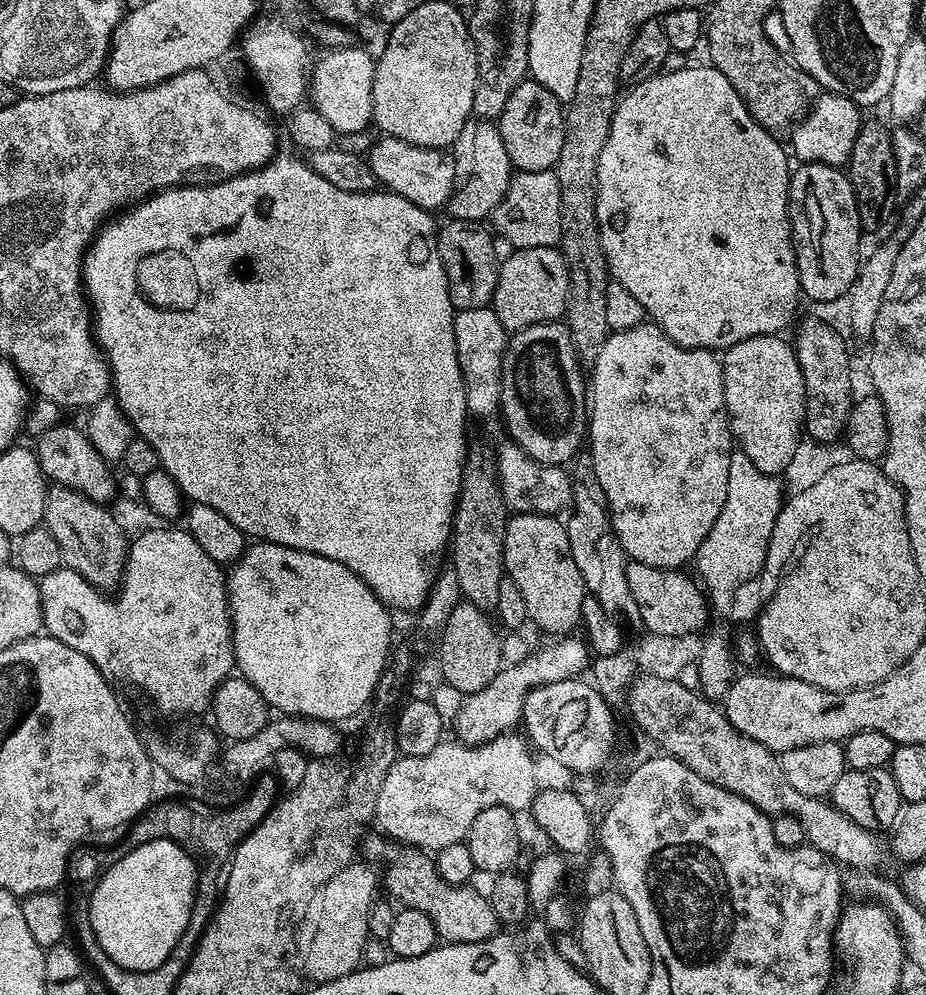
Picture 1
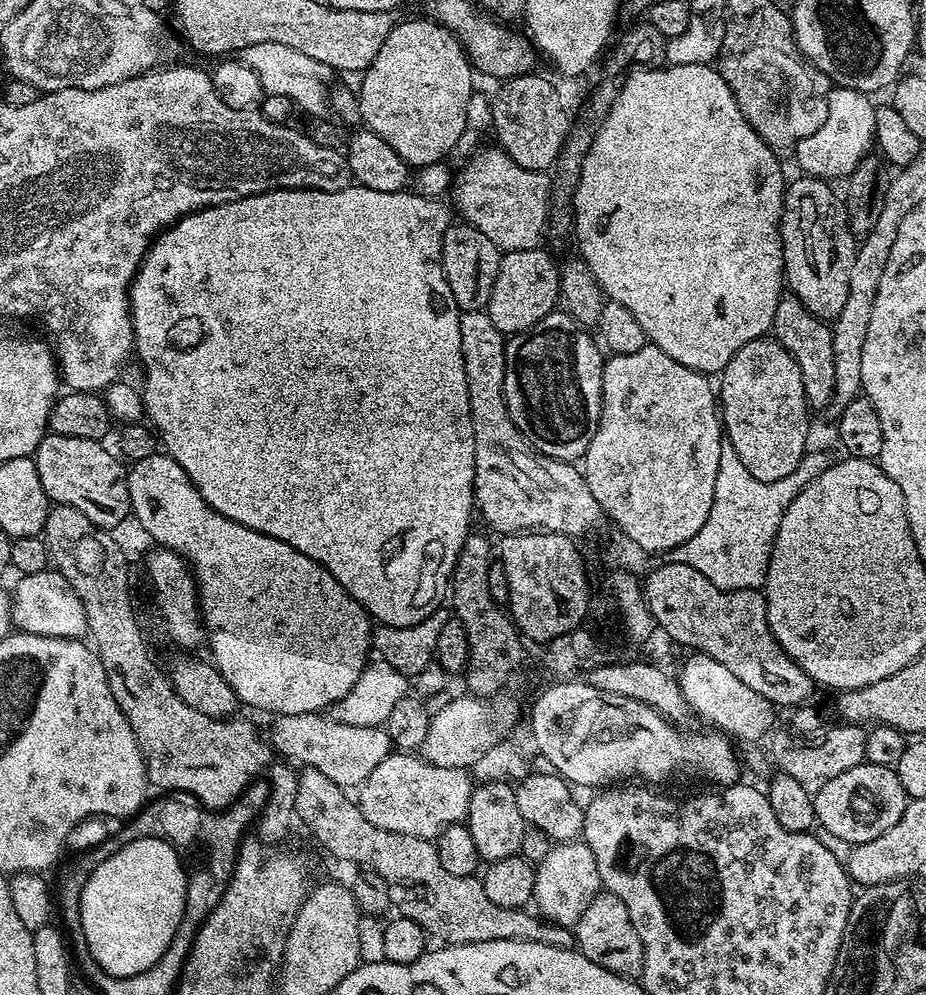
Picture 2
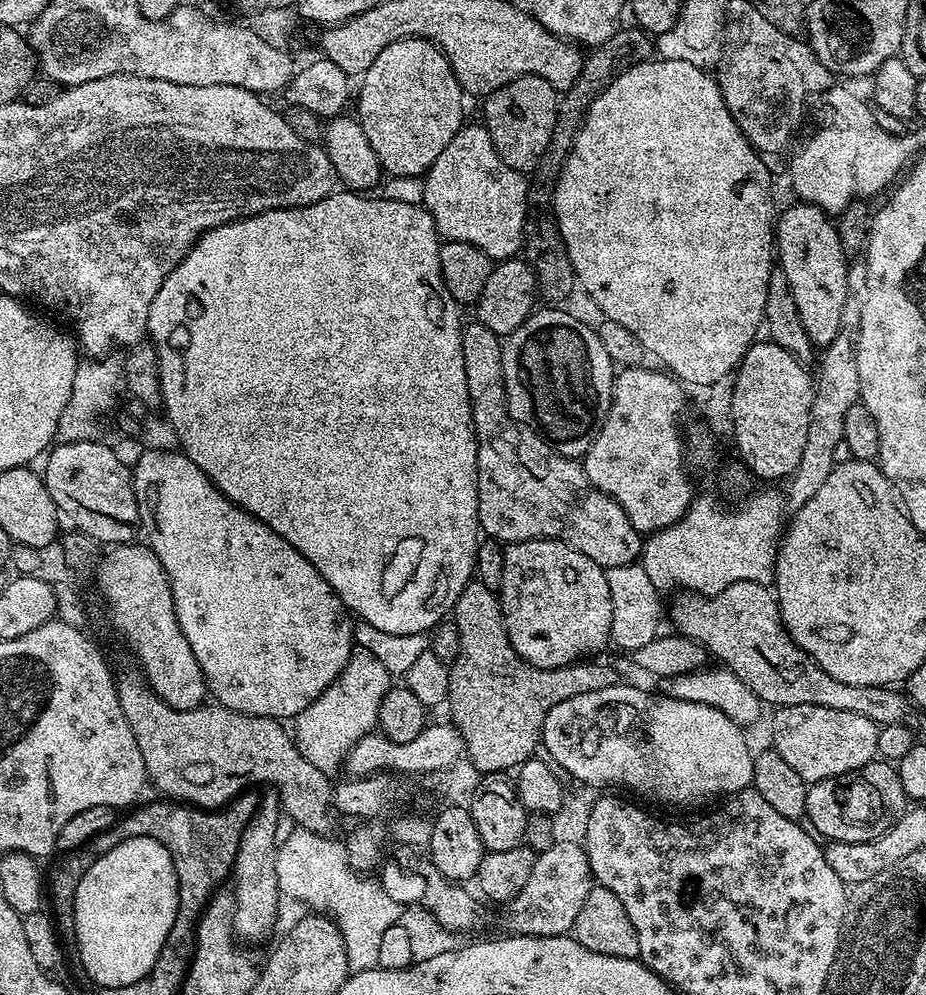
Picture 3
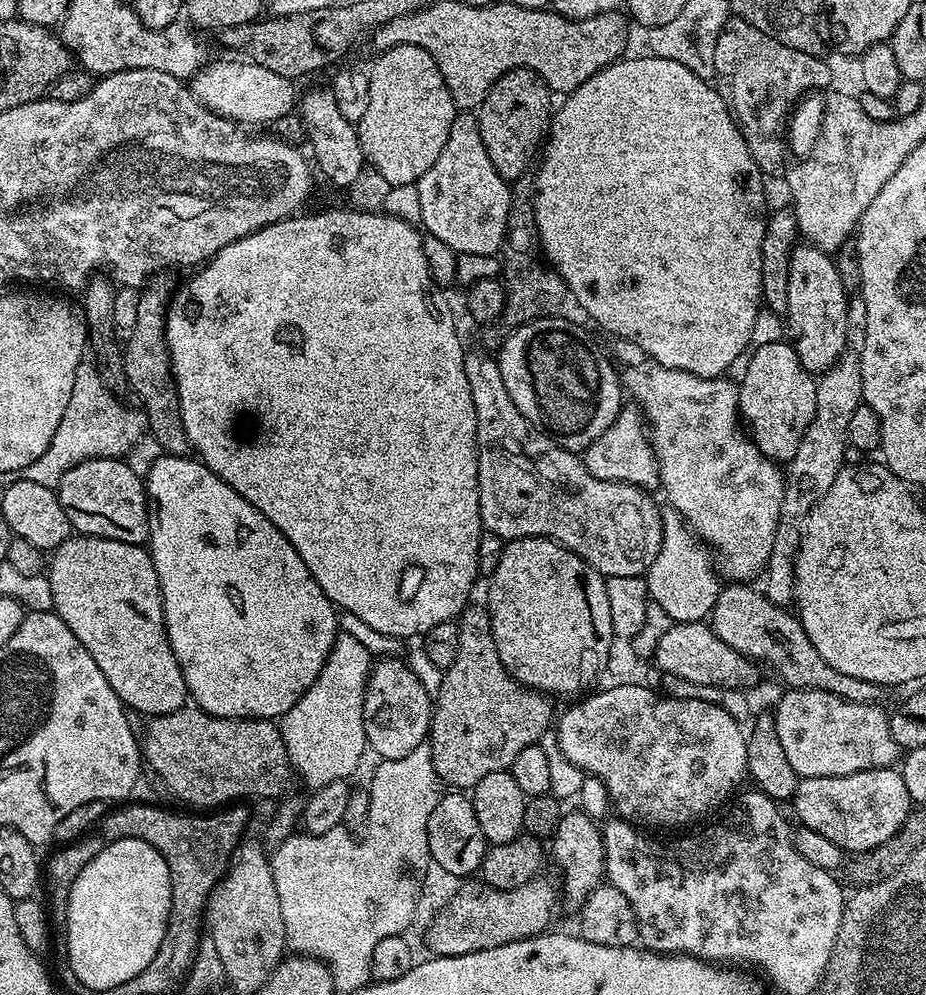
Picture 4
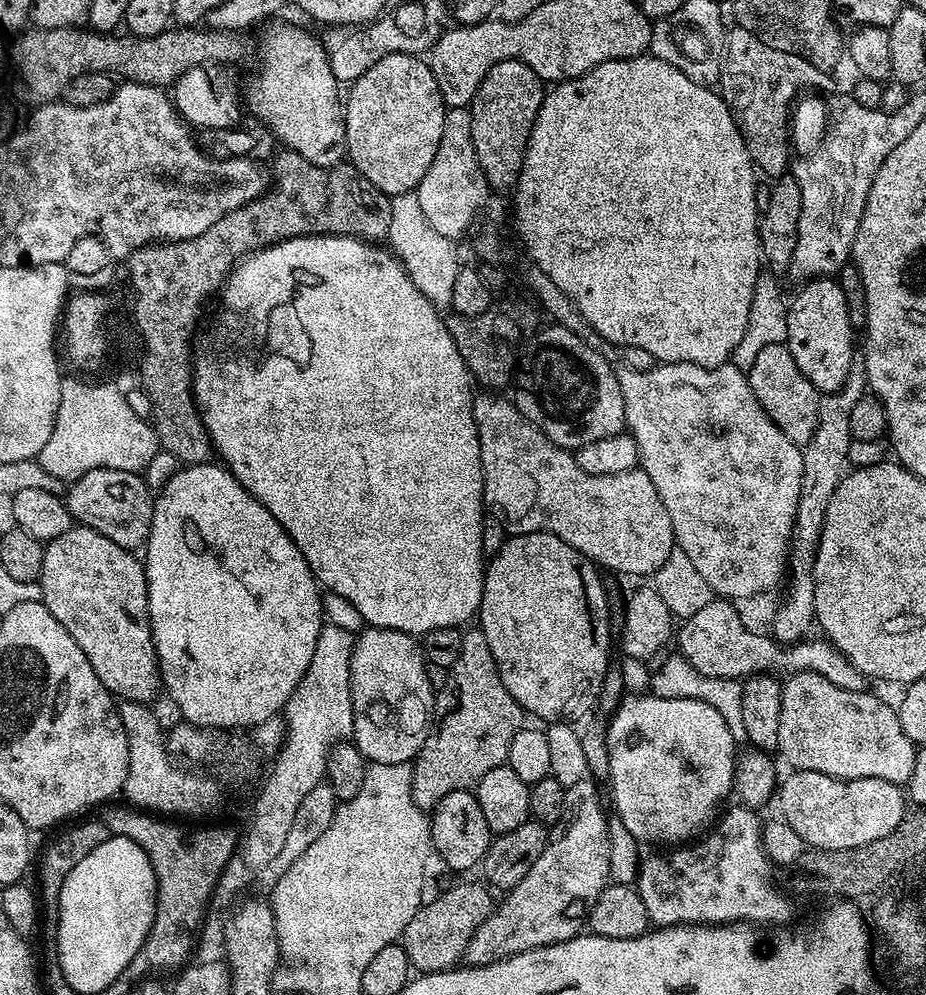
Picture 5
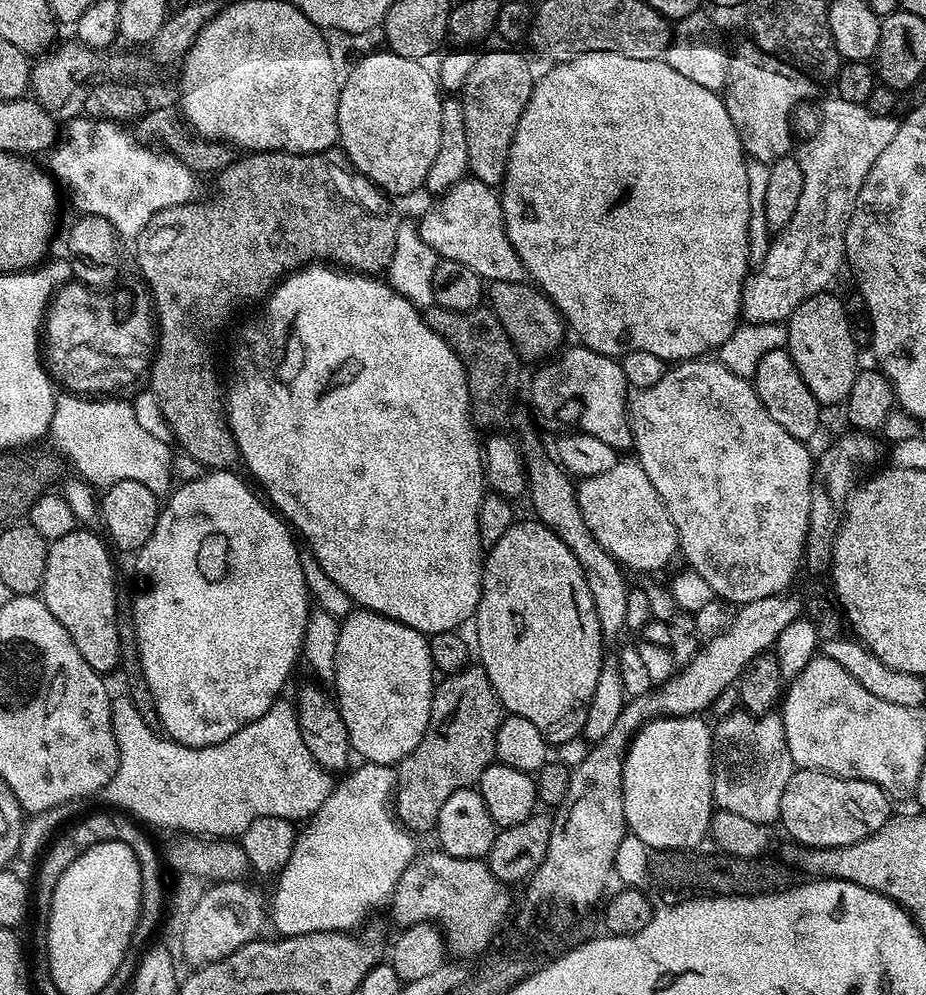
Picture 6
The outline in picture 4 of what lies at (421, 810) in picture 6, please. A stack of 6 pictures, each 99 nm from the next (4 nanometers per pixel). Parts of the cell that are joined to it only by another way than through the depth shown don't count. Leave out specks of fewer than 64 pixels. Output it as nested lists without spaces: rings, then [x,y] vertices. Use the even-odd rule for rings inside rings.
[[[475,602],[469,603],[458,617],[458,658],[454,658],[454,666],[443,671],[441,690],[434,697],[432,710],[432,765],[441,785],[452,790],[470,790],[482,782],[486,774],[509,771],[521,750],[540,741],[554,720],[553,701],[545,693],[519,684],[508,673],[506,666],[502,666],[498,658],[498,646],[494,646],[487,607],[480,605],[479,608]]]

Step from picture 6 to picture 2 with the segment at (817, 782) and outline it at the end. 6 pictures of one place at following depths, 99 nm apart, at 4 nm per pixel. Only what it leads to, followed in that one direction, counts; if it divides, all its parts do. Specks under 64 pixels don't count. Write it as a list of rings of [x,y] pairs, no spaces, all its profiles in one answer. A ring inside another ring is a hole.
[[[867,762],[846,770],[846,774],[838,774],[838,778],[830,778],[830,782],[826,782],[826,786],[822,786],[822,790],[818,790],[812,796],[817,825],[821,829],[824,827],[834,839],[845,840],[848,846],[870,842],[886,834],[886,830],[890,830],[890,826],[894,826],[898,818],[902,818],[908,801],[908,796],[902,790],[902,782],[898,782],[896,777],[895,767],[878,766]]]

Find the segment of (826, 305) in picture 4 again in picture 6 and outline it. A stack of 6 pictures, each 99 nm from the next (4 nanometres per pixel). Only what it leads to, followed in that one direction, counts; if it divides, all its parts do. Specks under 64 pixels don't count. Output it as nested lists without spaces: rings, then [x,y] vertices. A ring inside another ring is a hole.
[[[825,290],[804,300],[792,312],[786,321],[788,341],[786,351],[794,358],[794,366],[798,366],[798,374],[802,374],[802,382],[810,386],[810,394],[822,406],[847,401],[850,386],[854,386],[854,378],[858,371],[856,351],[858,345],[852,337],[852,323],[848,320],[848,309],[843,299],[831,296]]]

